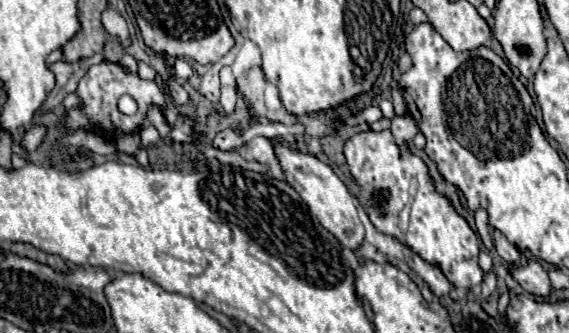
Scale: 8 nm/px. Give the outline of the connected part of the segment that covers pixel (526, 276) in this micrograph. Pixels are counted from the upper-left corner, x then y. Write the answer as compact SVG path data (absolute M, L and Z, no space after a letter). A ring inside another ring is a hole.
M530 259L526 261L526 265L514 265L516 269L512 271L512 277L532 295L550 295L552 285L548 279L546 269L542 267L540 261Z

